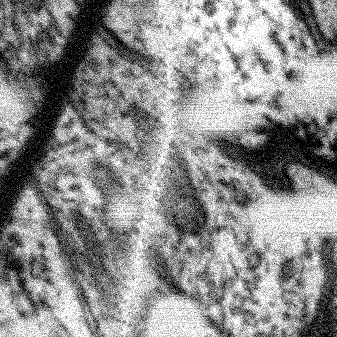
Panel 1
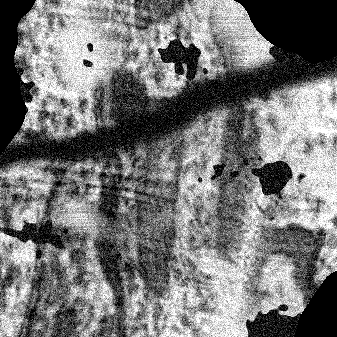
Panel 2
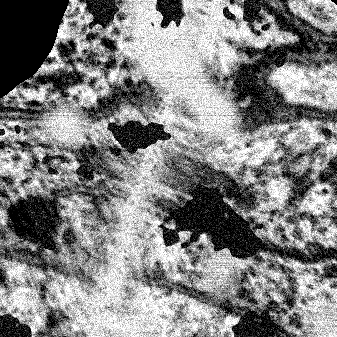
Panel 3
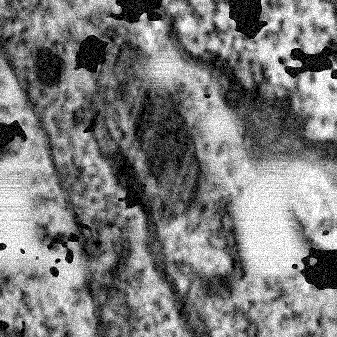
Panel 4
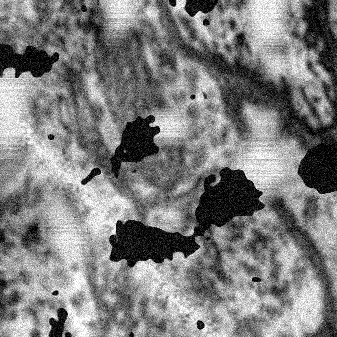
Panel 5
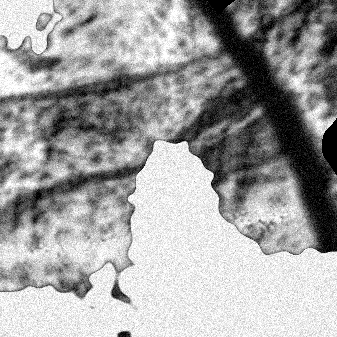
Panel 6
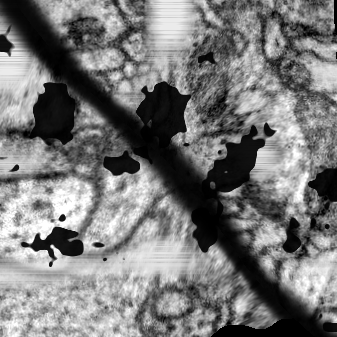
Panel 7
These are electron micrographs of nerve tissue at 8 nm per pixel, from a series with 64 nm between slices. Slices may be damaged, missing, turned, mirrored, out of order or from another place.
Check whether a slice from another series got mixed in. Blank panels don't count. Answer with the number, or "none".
7

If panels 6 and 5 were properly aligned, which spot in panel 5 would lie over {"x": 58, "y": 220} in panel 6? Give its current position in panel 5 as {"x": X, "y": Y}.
{"x": 193, "y": 276}

